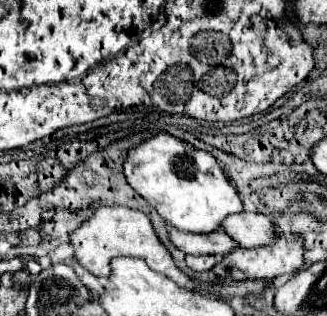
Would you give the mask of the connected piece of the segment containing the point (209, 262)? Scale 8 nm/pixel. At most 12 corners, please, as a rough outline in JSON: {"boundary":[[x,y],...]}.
{"boundary":[[186,256],[186,264],[204,272],[216,264],[214,256]]}

